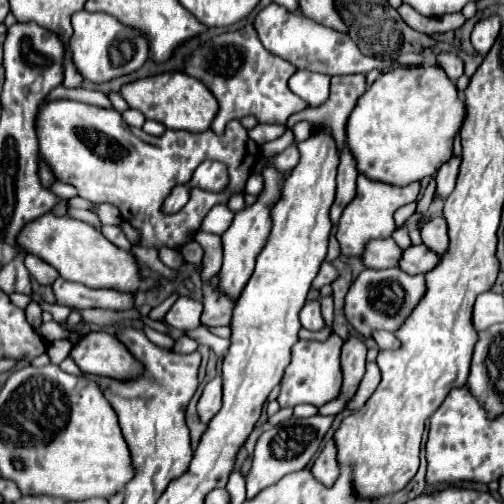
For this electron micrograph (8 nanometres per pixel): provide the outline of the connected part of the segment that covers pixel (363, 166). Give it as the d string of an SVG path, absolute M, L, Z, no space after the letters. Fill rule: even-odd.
M440 66L390 70L360 96L346 126L358 172L388 184L410 184L434 176L452 158L454 136L466 120L464 100Z

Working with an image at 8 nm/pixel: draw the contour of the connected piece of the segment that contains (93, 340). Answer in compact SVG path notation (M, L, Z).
M88 332L70 350L70 358L84 374L132 378L140 372L140 364L126 346L108 332Z

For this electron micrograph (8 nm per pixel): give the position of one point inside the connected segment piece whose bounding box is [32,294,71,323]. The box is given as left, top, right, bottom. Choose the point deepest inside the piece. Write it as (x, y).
(60, 313)

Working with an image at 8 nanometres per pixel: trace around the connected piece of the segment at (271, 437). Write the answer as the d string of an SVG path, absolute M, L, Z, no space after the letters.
M320 414L310 416L310 418L292 416L284 422L280 422L278 426L272 426L270 430L266 430L258 438L258 444L256 444L256 450L254 450L254 456L252 456L252 470L246 476L248 498L254 498L260 490L264 490L266 486L276 484L286 474L306 468L308 462L318 452L318 448L322 444L322 438L330 430L332 422L334 422L334 416L320 416Z

